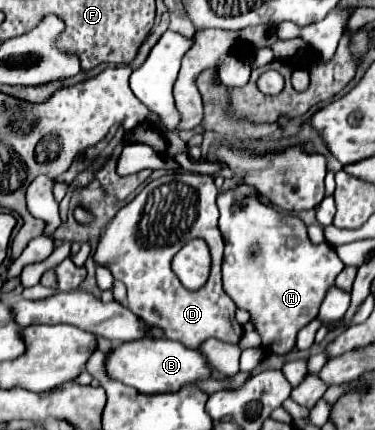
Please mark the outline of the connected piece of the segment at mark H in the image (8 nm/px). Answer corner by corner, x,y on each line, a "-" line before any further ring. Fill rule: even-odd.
248,184
218,194
218,208
220,208
220,232
226,242
222,264
224,290
238,308
250,312
250,322
262,338
262,348
266,348
274,356
286,356
296,346
298,330
318,316
318,308
324,300
324,294
328,286
334,284
344,264
338,258
336,248
332,244
328,242
312,244
306,234
306,226
300,218
292,214
280,214
272,206
262,204
260,200
256,200
256,190

